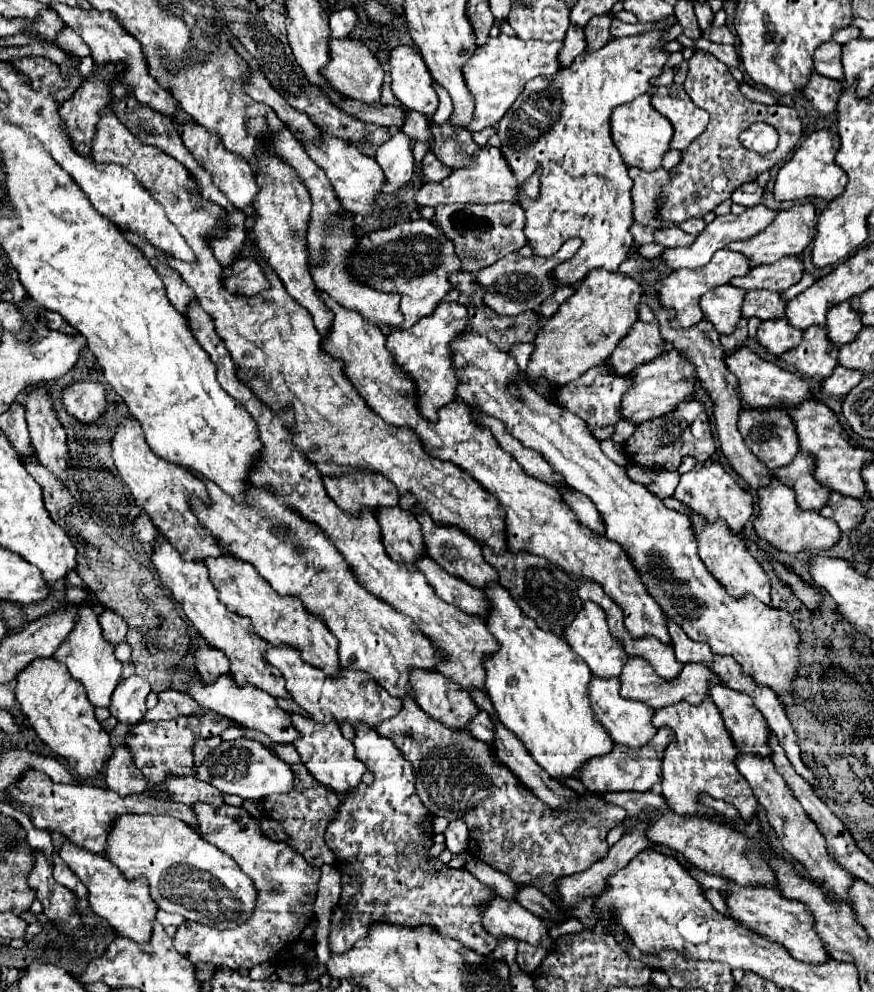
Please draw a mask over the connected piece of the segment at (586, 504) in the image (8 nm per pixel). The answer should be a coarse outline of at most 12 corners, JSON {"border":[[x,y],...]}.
{"border":[[557,486],[579,522],[605,536],[605,522],[585,494]]}

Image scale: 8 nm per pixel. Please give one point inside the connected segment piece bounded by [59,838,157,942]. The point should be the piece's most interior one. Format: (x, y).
(125, 904)

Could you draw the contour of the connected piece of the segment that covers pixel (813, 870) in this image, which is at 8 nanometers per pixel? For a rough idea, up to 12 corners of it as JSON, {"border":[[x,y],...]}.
{"border":[[737,752],[735,766],[783,848],[835,898],[853,874],[825,838],[771,758]]}

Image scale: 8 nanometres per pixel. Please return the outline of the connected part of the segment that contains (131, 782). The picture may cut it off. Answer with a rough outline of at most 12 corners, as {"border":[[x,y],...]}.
{"border":[[125,744],[107,762],[109,790],[141,794],[147,778],[133,764]]}

